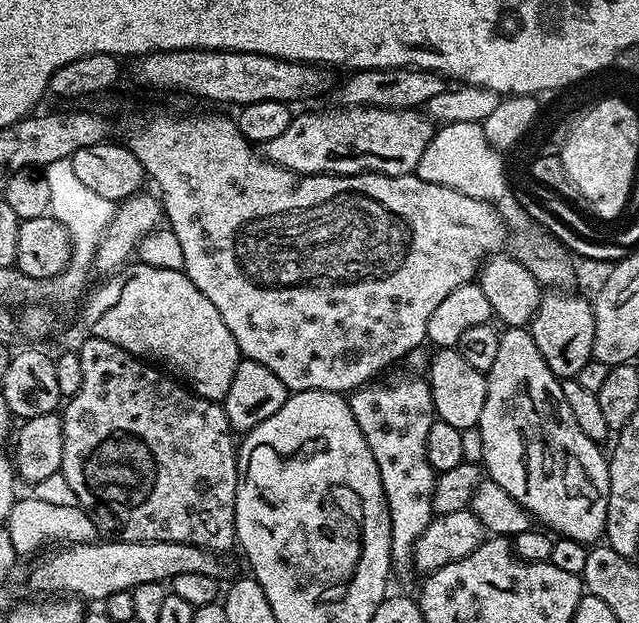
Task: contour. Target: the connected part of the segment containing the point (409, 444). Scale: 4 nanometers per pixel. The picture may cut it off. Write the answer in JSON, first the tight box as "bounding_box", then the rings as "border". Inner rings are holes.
{"bounding_box":[348,375,437,572],"border":[[[409,375],[406,379],[395,380],[394,383],[380,383],[358,387],[348,396],[348,401],[351,413],[367,441],[367,449],[371,449],[371,457],[375,457],[375,465],[379,465],[383,493],[389,506],[389,520],[391,521],[392,570],[397,572],[414,566],[413,547],[435,517],[432,497],[437,475],[431,461],[427,461],[427,433],[435,422],[435,412],[431,389],[424,378],[416,379],[415,376]]]}

